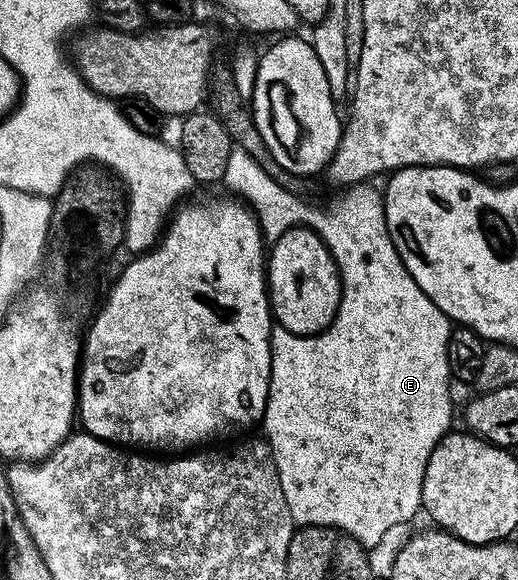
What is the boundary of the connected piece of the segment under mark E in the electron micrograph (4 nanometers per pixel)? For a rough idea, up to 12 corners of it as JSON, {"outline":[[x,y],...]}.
{"outline":[[232,148],[265,242],[340,272],[272,334],[263,436],[297,526],[371,547],[453,428],[447,315],[371,184],[325,209]]}

